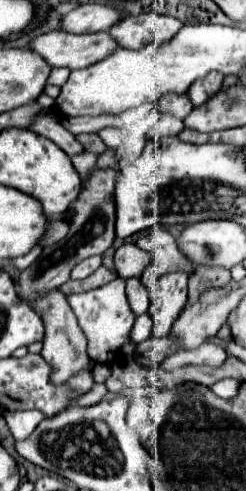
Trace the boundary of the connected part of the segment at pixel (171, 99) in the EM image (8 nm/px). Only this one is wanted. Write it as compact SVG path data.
M164 94L158 100L158 108L162 112L172 112L174 116L184 120L184 116L188 116L194 106L192 102L188 102L188 94Z

